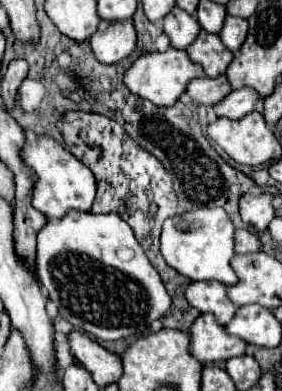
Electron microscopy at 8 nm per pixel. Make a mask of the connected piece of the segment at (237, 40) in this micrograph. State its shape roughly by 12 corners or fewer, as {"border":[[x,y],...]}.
{"border":[[227,16],[219,38],[237,54],[247,38],[247,20]]}

